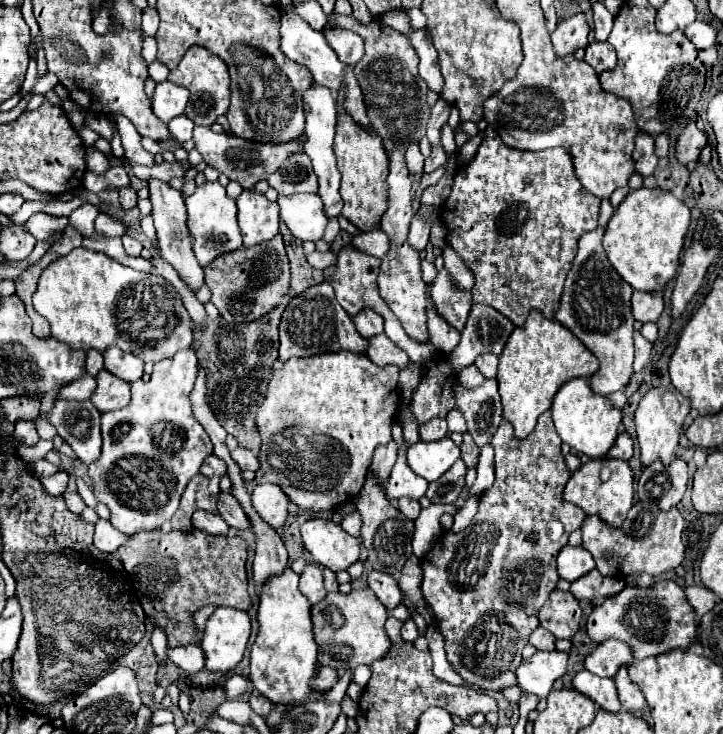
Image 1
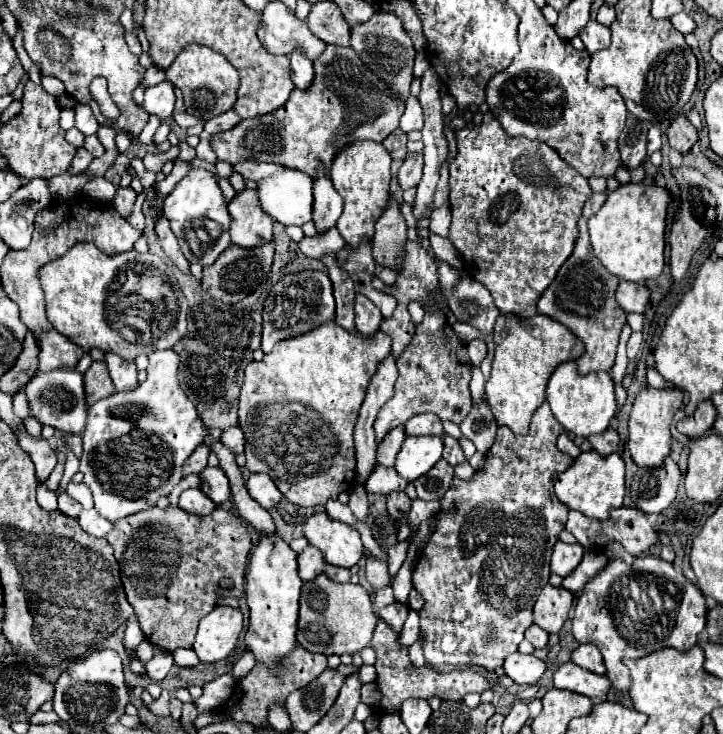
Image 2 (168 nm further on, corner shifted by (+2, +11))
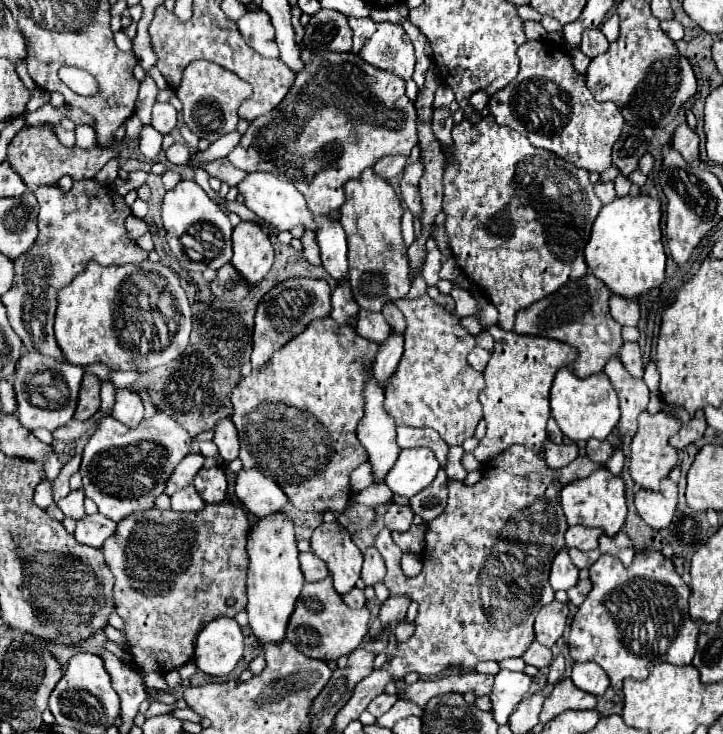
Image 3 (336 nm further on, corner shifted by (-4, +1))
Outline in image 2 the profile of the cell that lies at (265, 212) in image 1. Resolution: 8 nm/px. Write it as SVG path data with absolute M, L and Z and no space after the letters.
M256 190L238 192L232 198L232 202L228 204L228 212L232 216L232 222L230 222L232 244L236 244L240 248L256 248L256 246L262 246L272 240L272 218L260 208L260 204L256 200Z

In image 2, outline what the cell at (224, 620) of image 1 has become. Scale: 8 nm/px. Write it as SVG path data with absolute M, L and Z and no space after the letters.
M218 606L200 620L192 650L204 664L220 662L236 648L240 632L242 612L230 606Z

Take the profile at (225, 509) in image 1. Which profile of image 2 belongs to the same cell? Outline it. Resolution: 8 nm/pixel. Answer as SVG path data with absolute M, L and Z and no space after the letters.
M206 466L200 474L200 490L214 500L216 504L224 504L230 500L230 484L222 468Z

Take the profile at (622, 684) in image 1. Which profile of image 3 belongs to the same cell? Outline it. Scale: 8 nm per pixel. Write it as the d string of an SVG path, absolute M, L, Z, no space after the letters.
M646 550L638 554L630 568L624 568L622 562L614 556L600 556L590 566L590 580L592 580L592 592L586 596L582 606L578 608L572 624L570 624L570 656L576 662L596 662L600 664L614 690L622 690L624 678L646 678L648 674L648 660L658 662L670 662L670 664L692 664L692 658L696 654L698 646L698 634L702 620L692 620L688 614L688 598L690 598L690 586L680 578L674 564L662 556L658 550Z

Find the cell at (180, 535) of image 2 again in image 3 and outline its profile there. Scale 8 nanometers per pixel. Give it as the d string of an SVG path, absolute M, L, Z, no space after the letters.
M224 502L224 504L206 504L206 508L202 512L174 512L174 510L158 510L158 508L152 508L146 512L136 512L132 516L128 516L126 520L122 520L116 528L116 534L104 542L102 552L104 552L106 564L110 566L114 578L116 578L116 586L114 586L116 614L126 622L124 634L128 638L128 652L130 652L130 658L138 666L140 672L156 670L156 672L168 674L170 670L184 666L194 656L194 638L198 636L198 630L202 630L202 626L206 626L208 622L212 622L218 616L232 616L234 618L238 612L242 612L246 608L246 570L248 570L246 542L248 542L248 532L250 532L250 524L248 524L246 512L232 502Z

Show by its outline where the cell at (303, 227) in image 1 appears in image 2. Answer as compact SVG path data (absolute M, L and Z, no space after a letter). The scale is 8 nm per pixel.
M296 170L276 172L258 180L262 210L284 226L302 226L312 220L312 180Z

